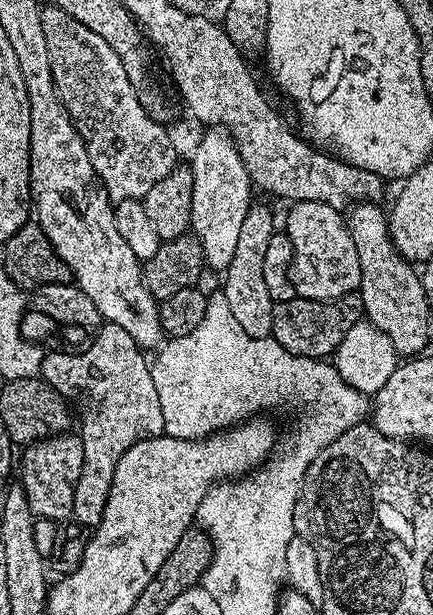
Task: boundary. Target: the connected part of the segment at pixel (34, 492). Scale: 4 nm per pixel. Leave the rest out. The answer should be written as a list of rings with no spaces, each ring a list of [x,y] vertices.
[[[78,433],[55,434],[42,442],[33,442],[23,454],[23,467],[18,467],[17,478],[29,500],[31,513],[38,518],[47,518],[63,524],[73,515],[73,492],[77,480],[81,480],[83,467],[83,439]]]

